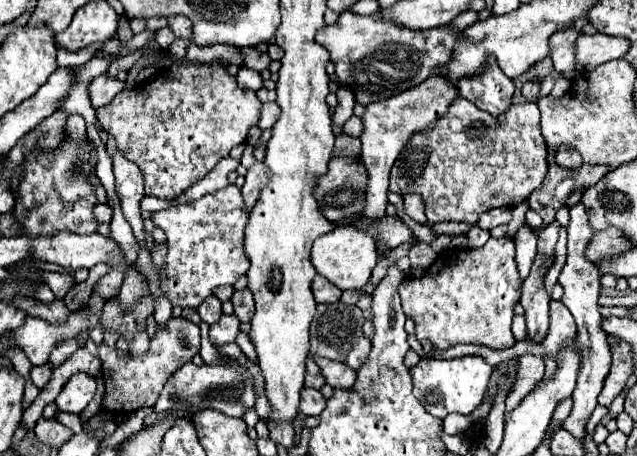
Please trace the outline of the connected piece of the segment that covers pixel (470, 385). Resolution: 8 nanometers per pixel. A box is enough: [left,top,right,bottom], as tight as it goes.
[411,355,493,419]

